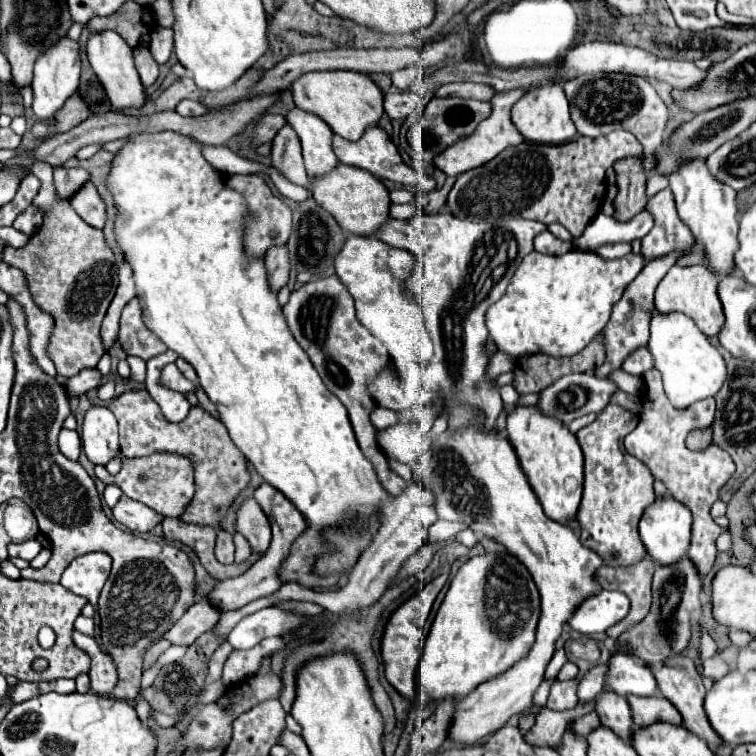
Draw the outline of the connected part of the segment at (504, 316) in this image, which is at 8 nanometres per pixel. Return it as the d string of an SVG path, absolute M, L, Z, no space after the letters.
M577 249L559 257L533 251L517 267L503 297L487 309L489 335L499 351L511 357L525 353L575 355L607 325L613 305L643 267L643 255L635 253L621 259L603 259L597 253Z

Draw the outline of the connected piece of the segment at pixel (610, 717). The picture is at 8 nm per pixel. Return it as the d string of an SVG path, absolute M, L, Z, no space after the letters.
M601 691L595 699L595 713L599 715L601 725L613 729L621 739L629 741L633 733L633 717L625 697L617 697L617 693Z

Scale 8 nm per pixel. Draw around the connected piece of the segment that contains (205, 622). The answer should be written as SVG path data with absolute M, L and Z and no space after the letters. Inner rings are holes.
M199 599L193 607L185 611L185 615L165 633L165 639L171 641L171 645L193 645L199 635L209 631L211 627L217 625L217 609L209 605L209 601Z

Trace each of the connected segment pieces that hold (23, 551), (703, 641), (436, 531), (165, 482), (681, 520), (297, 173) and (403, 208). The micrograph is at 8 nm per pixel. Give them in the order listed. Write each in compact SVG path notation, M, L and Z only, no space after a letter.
M31 539L31 541L25 541L25 543L13 543L13 545L7 547L9 557L21 557L25 561L31 561L33 557L37 557L41 549L43 549L43 545L37 539Z
M701 629L699 658L705 661L708 655L714 655L717 652L717 645L713 638L709 635L708 631Z
M439 519L433 527L429 527L429 541L433 539L433 541L453 541L455 539L455 535L459 533L459 531L463 531L463 529L467 529L467 525L461 525L461 523L449 523L449 521L443 521L443 519Z
M155 453L155 455L134 459L125 459L123 455L119 455L119 457L123 459L121 473L111 475L105 467L95 467L95 477L101 479L105 485L117 485L129 499L135 499L165 517L181 517L185 507L189 505L189 499L193 499L193 477L159 477L159 473L193 473L193 465L189 459L185 459L181 455L169 455L169 453Z
M673 497L655 499L655 503L643 513L639 521L639 535L645 545L647 555L661 565L673 565L677 559L687 557L689 541L691 541L691 513L685 505L677 503Z
M285 125L271 143L271 167L275 167L285 179L289 179L295 185L309 183L309 177L303 165L299 137L289 125Z
M391 205L389 207L391 219L409 219L413 215L419 215L419 209L415 205Z

